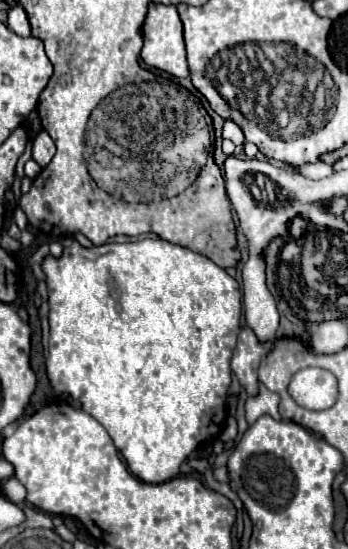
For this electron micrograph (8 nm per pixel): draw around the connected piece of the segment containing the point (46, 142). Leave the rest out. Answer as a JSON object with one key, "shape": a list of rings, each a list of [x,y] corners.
{"shape":[[[41,131],[37,137],[35,137],[35,141],[33,141],[33,159],[41,165],[41,167],[45,167],[51,159],[53,159],[53,155],[55,155],[55,143],[53,143],[53,139],[49,137],[49,133],[45,133],[45,131]]]}

